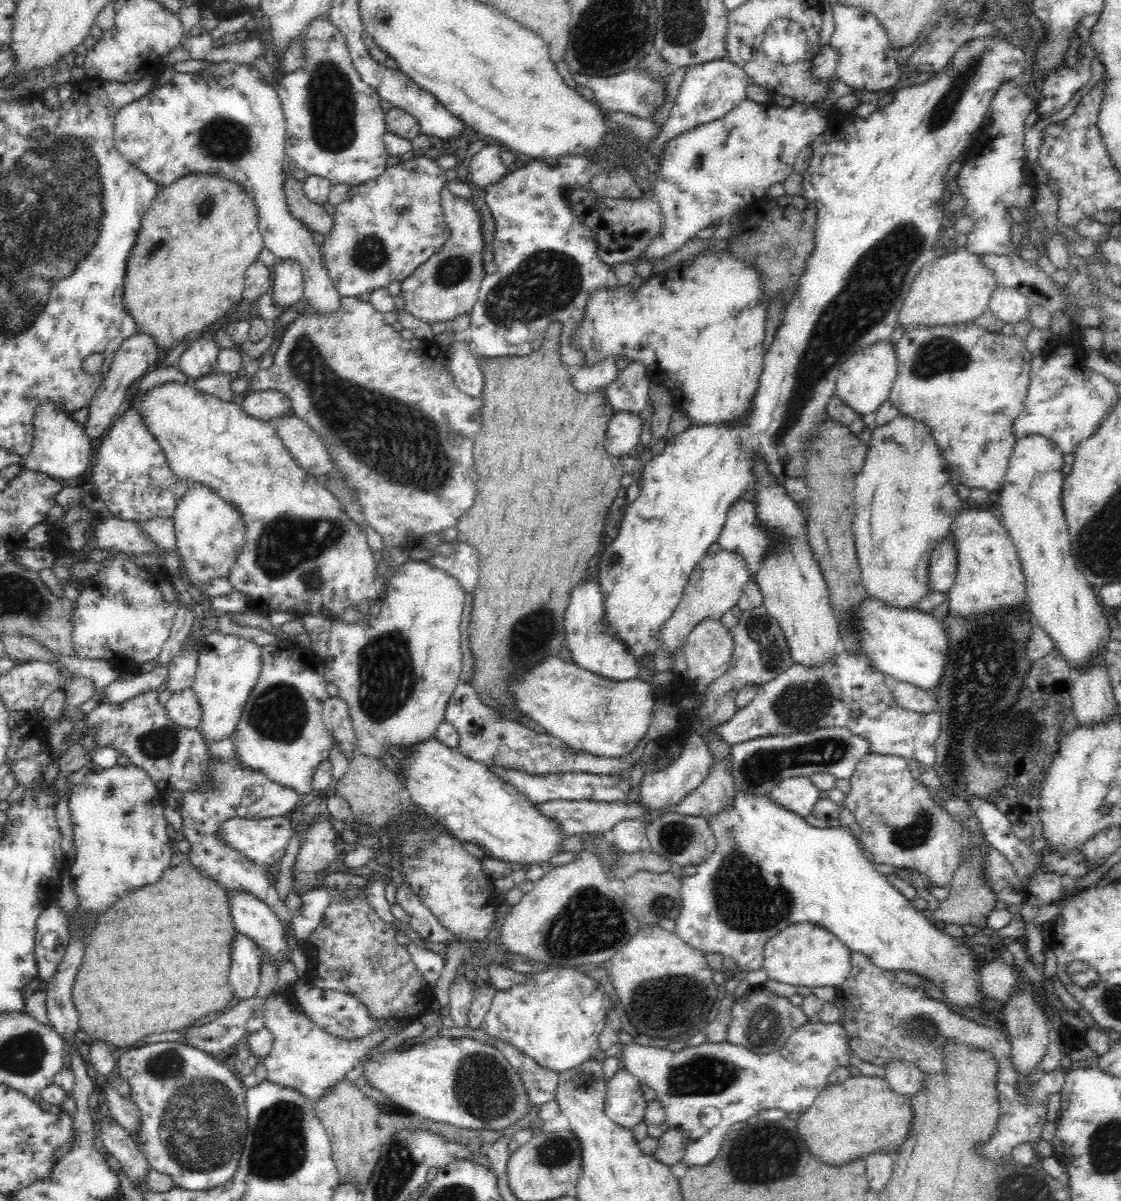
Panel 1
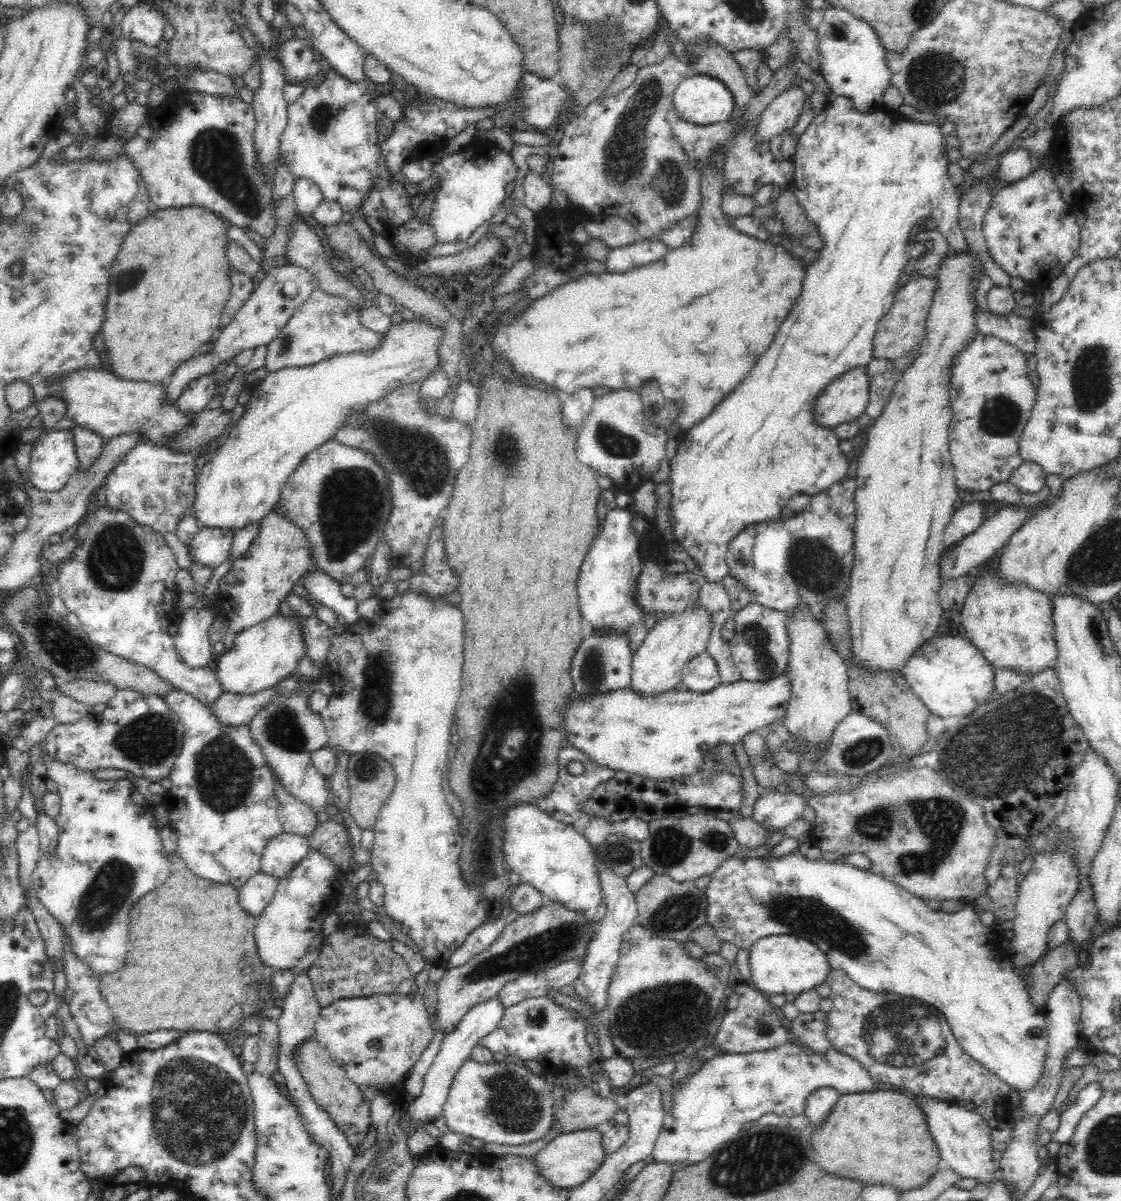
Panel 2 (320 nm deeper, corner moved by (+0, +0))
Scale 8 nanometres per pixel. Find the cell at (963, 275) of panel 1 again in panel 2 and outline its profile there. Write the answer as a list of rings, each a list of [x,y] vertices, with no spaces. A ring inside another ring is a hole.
[[[934,277],[908,281],[904,287],[897,289],[891,307],[877,323],[872,359],[893,361],[918,347],[925,336],[925,316],[928,314],[934,292],[936,292]]]

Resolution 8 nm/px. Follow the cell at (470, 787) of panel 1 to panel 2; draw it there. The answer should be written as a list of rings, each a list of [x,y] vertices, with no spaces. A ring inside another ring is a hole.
[[[520,804],[506,812],[503,841],[507,865],[520,875],[522,883],[532,885],[547,901],[589,916],[602,904],[603,890],[596,859],[588,839],[578,828],[548,817],[534,805]]]

